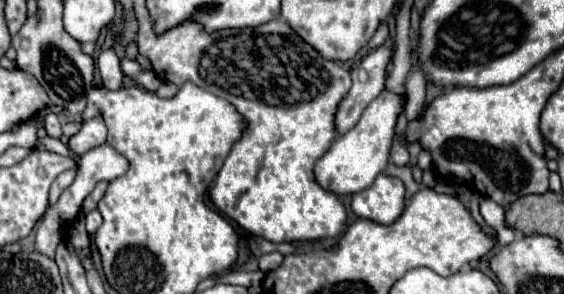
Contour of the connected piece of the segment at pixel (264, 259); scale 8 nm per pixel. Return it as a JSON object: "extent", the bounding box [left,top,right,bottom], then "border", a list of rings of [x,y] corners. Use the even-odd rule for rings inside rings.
{"extent":[258,252,284,272],"border":[[[270,252],[270,254],[260,256],[258,264],[260,264],[262,272],[272,272],[272,270],[276,270],[282,264],[282,260],[284,260],[284,256],[280,252]]]}

